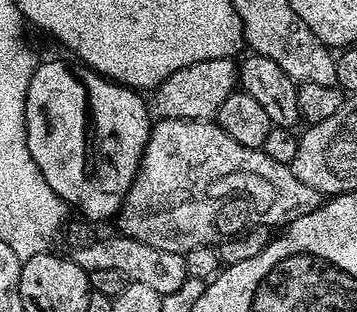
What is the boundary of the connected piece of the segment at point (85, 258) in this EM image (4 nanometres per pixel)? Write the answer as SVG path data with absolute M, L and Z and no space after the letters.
M113 235L114 237L99 236L88 247L80 247L73 250L72 260L85 269L87 273L92 271L120 271L120 275L126 277L127 282L144 283L145 286L161 295L180 289L187 276L186 259L181 253L172 251L160 251L156 247L148 247L131 237Z

